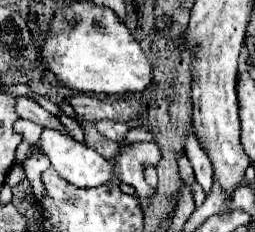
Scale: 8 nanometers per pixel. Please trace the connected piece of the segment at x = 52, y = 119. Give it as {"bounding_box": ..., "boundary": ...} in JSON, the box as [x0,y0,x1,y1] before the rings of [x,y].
{"bounding_box":[16,98,68,134],"boundary":[[[22,98],[18,102],[16,110],[20,110],[20,118],[28,118],[28,120],[34,120],[36,124],[42,124],[44,128],[54,128],[54,130],[60,130],[62,134],[68,134],[66,126],[56,116],[52,116],[50,112],[46,112],[42,106],[36,106],[36,104],[28,102],[26,98]]]}

